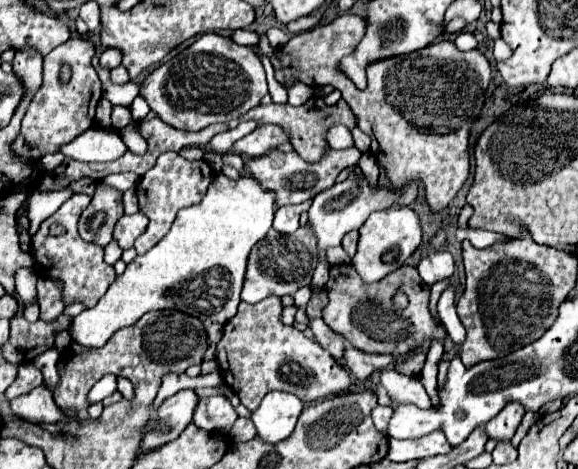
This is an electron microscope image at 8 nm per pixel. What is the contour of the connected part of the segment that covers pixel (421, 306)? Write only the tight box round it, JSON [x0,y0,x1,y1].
[322,264,448,356]

